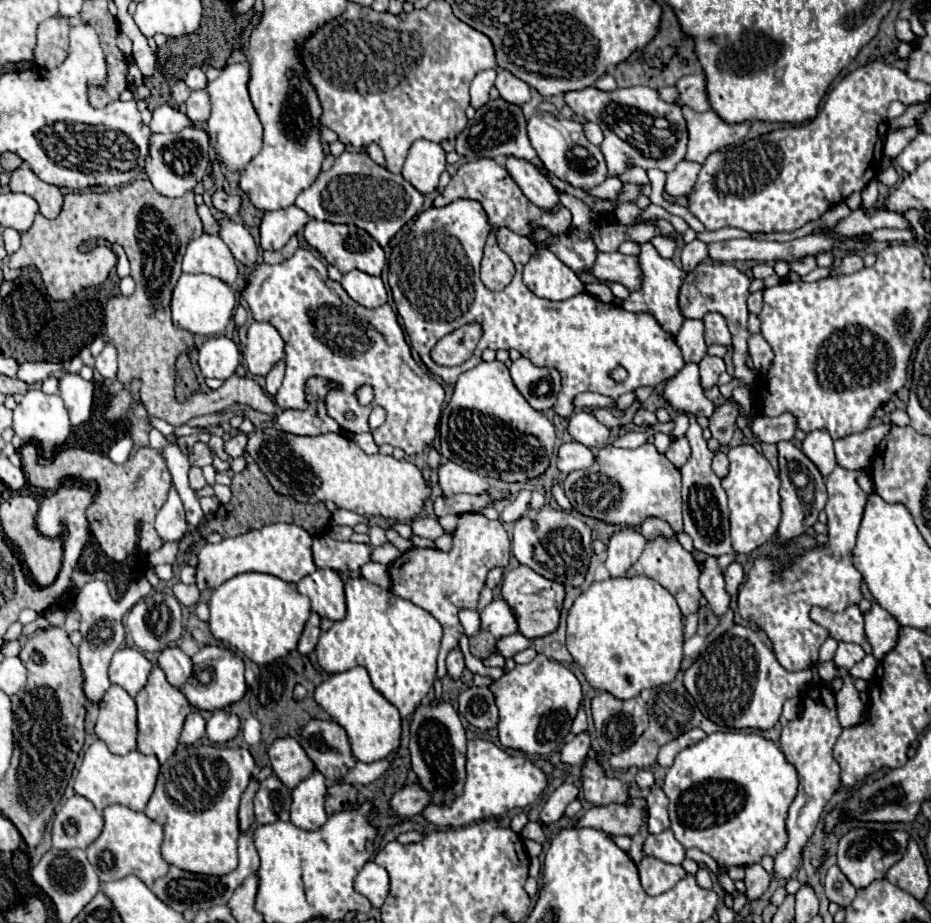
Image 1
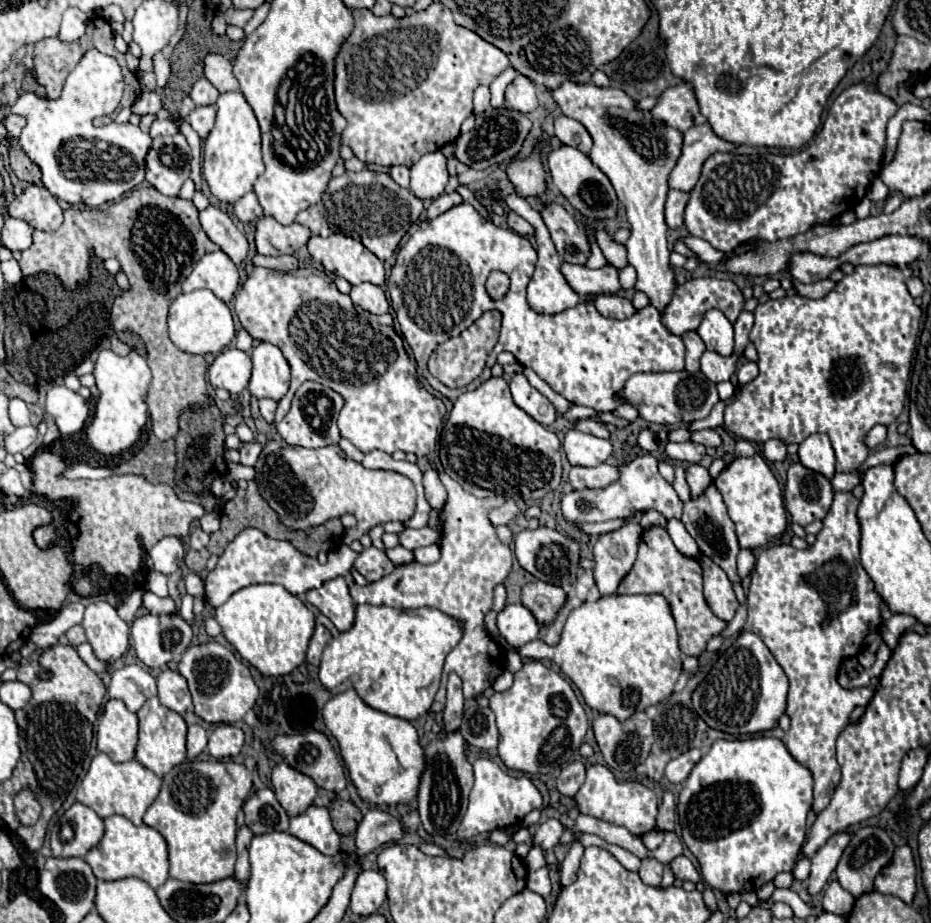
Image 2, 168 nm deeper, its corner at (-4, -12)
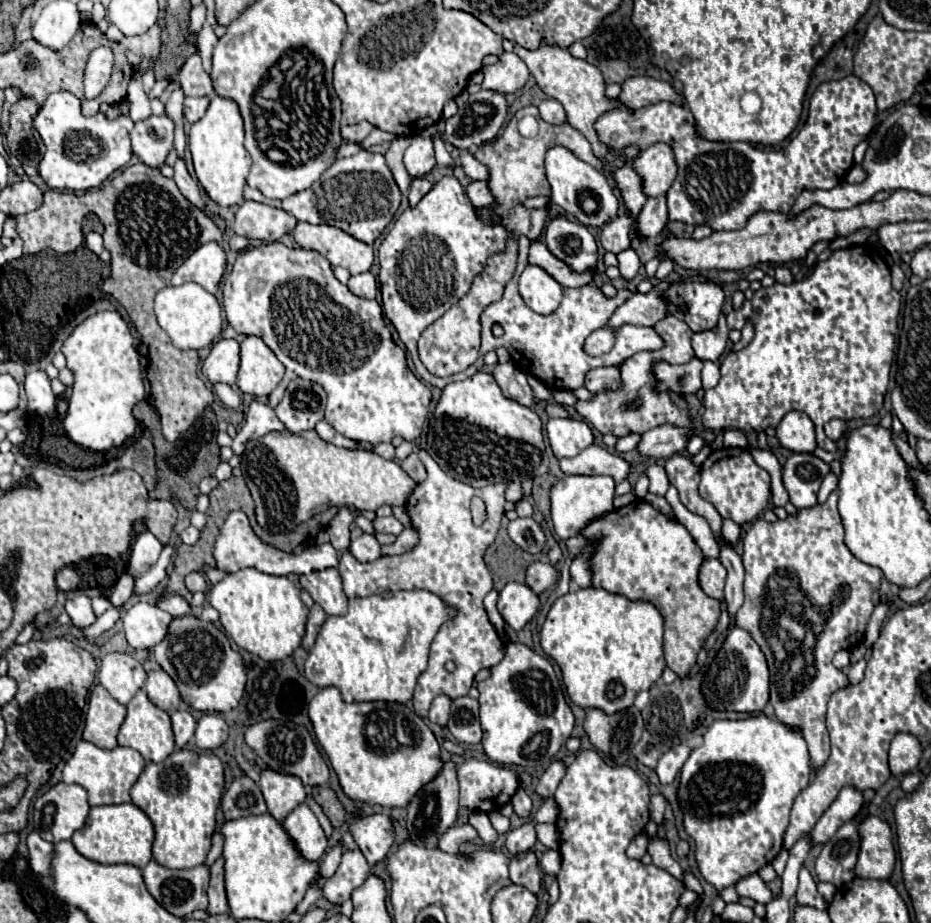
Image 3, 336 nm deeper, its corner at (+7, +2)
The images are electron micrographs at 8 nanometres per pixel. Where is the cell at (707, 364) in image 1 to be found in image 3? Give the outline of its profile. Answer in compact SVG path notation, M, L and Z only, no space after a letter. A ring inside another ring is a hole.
M721 314L717 326L711 332L693 334L695 356L701 358L701 360L717 362L721 358L721 354L725 352L727 340L729 340L729 328L727 328L727 322L725 322L725 314Z

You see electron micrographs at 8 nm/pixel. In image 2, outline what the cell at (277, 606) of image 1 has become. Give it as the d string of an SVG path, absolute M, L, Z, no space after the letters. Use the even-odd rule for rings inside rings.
M254 584L234 592L216 608L214 618L236 652L264 676L290 674L306 660L306 648L316 622L316 614L278 584Z

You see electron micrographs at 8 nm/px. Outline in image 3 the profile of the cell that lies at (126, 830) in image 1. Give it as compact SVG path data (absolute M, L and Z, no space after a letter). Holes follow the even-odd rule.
M117 804L117 806L93 806L89 810L87 822L79 828L71 842L77 852L85 858L99 864L133 864L137 868L145 868L151 856L153 846L153 824L145 812L141 812L135 804Z

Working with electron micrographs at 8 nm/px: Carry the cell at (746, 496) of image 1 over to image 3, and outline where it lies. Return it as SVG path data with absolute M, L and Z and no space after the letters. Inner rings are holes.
M719 448L713 450L701 466L699 494L711 502L723 518L731 518L739 526L755 520L769 506L771 500L771 478L769 474L755 464L753 456L745 448Z

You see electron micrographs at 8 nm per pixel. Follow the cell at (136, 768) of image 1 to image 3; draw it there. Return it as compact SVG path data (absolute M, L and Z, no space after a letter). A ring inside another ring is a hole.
M81 740L73 752L73 756L63 766L63 782L67 784L79 784L89 794L91 806L103 806L103 804L123 804L131 802L129 790L139 778L139 774L145 768L145 760L137 750L117 746L113 750L103 750L91 742Z

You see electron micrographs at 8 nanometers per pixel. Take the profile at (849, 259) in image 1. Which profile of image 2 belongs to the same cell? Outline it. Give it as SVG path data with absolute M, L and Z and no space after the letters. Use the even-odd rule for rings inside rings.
M826 278L826 280L818 280L818 282L812 282L812 284L802 284L802 282L796 282L794 280L794 288L800 296L806 296L806 298L824 298L828 292L832 292L836 286L834 280Z

